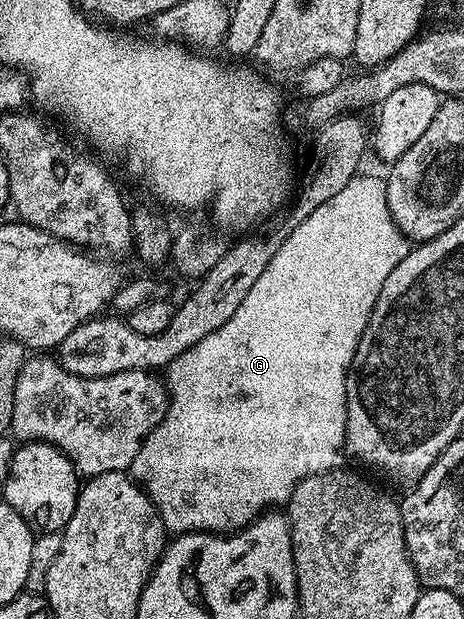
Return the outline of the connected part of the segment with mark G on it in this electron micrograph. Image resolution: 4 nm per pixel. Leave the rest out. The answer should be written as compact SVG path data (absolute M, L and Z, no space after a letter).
M364 174L344 184L344 188L340 188L340 192L332 196L332 200L320 204L316 212L297 223L293 227L295 230L286 239L281 239L268 268L260 272L260 280L252 284L248 296L240 300L240 308L232 312L230 319L220 328L216 328L216 332L204 336L200 344L176 356L176 360L172 360L170 365L165 367L164 381L168 395L166 415L158 419L157 426L144 440L140 452L136 452L136 460L131 464L129 473L152 499L162 523L171 535L195 532L233 534L235 530L243 530L261 514L289 502L294 485L300 480L313 474L325 474L327 470L343 465L342 454L344 455L346 445L346 375L355 365L354 353L358 350L364 328L372 316L376 296L380 296L380 288L384 288L384 280L388 280L388 272L392 272L392 268L396 268L396 264L400 264L400 260L404 260L404 256L412 248L408 239L390 219L385 181L381 177L378 179Z

